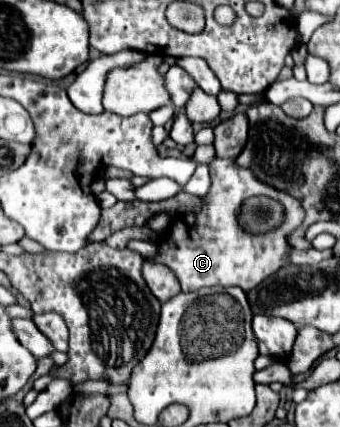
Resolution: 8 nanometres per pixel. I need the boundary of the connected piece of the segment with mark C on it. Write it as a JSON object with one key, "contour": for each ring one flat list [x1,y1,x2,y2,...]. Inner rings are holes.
{"contour":[[215,159,211,163,211,191,205,195,205,207,195,215,195,223,189,227,187,233,171,235,171,243,161,243,161,251,153,261,161,261,163,265,171,267,181,283,183,291,197,291,199,287,211,285,237,285,243,291,251,291,263,279,273,275,279,267,287,265,289,243,287,235,303,221,303,209,299,201,291,199,291,195,283,191,275,191,265,183,259,183,251,171,235,167,233,159],[255,195,265,195,279,201,285,209,285,221,267,231,267,233,251,233,239,223,239,213,243,201]]}

